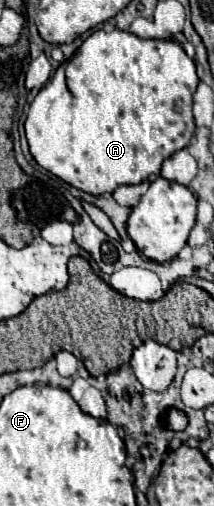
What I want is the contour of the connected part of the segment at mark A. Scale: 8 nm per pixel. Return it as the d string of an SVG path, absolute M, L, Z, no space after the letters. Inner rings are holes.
M96 30L92 32L84 42L82 46L76 50L76 54L63 63L54 76L48 80L48 84L38 92L38 96L34 98L34 102L30 104L30 110L28 110L28 116L26 116L26 122L24 122L24 128L26 128L26 138L28 138L28 144L30 144L30 152L34 156L34 160L46 168L48 172L56 174L58 178L62 178L64 182L76 186L78 190L82 192L88 192L88 194L106 194L106 192L114 192L116 186L122 186L122 184L140 184L144 180L150 180L152 176L158 176L160 174L160 168L162 168L162 162L172 156L174 152L182 150L188 146L196 126L194 126L194 118L192 118L192 90L196 90L198 86L198 76L196 76L196 64L192 58L186 56L184 48L176 42L176 40L144 40L144 38L138 38L130 32L124 32L124 30L112 30L112 32L104 32L104 30ZM102 92L130 92L130 96L100 96L100 102L94 98L94 96L72 96L72 94L102 94ZM176 102L182 102L182 108L176 110Z

